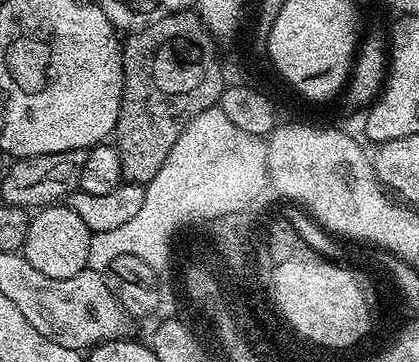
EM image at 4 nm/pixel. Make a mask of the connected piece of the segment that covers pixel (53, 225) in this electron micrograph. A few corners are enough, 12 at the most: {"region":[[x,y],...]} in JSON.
{"region":[[70,204],[30,218],[23,257],[49,279],[87,268],[93,234]]}

